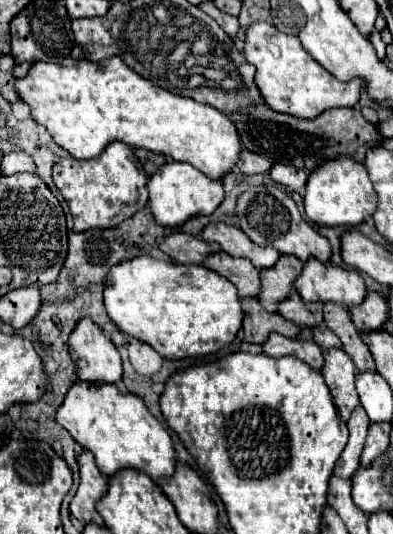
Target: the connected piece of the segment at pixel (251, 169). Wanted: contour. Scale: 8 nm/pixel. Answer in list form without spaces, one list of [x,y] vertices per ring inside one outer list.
[[[243,150],[241,154],[241,164],[239,164],[239,170],[247,176],[253,176],[253,174],[265,174],[269,172],[269,168],[273,166],[271,160],[267,160],[265,156],[259,156],[259,154],[253,154],[253,152],[247,152]]]

